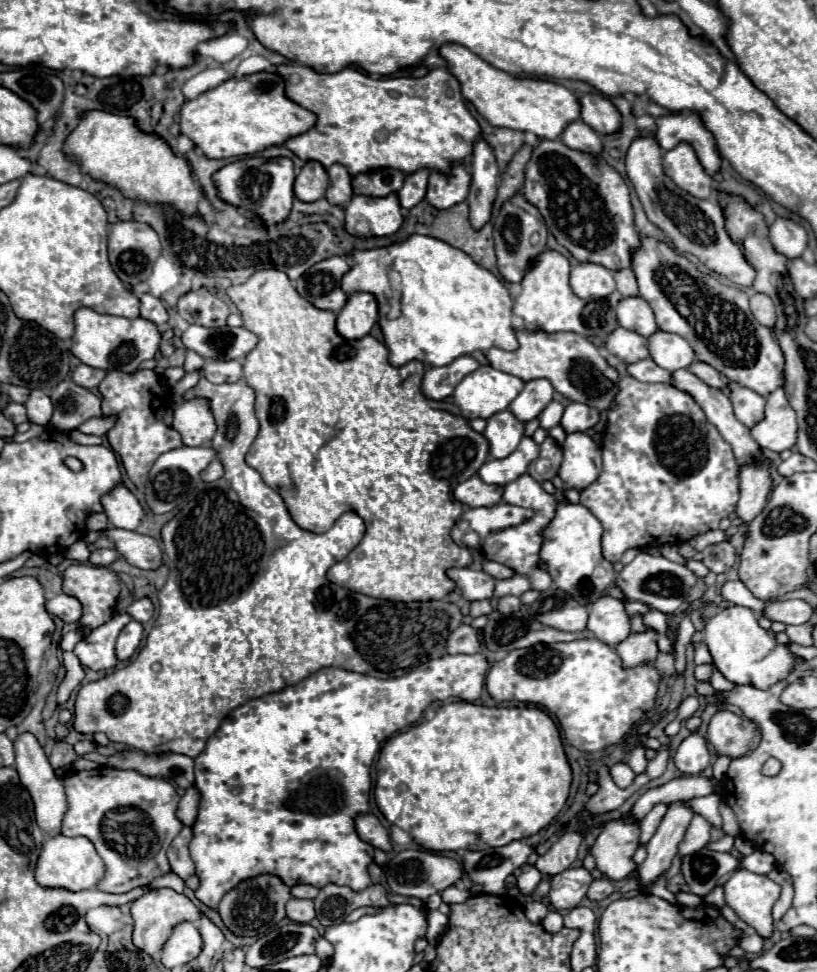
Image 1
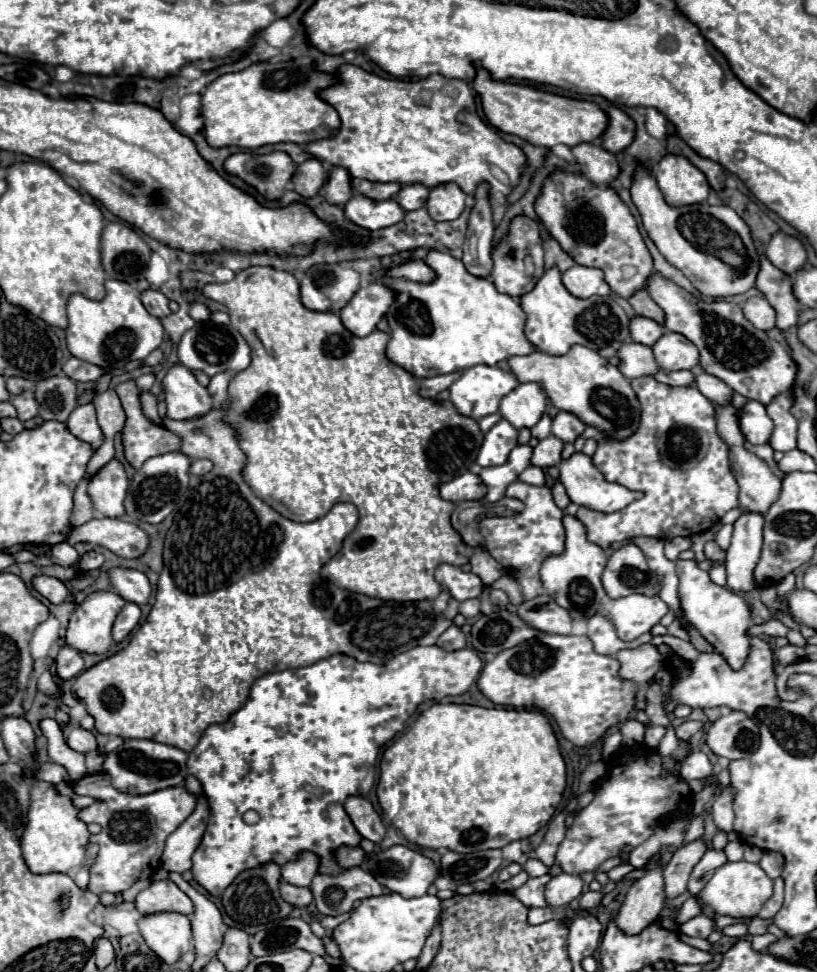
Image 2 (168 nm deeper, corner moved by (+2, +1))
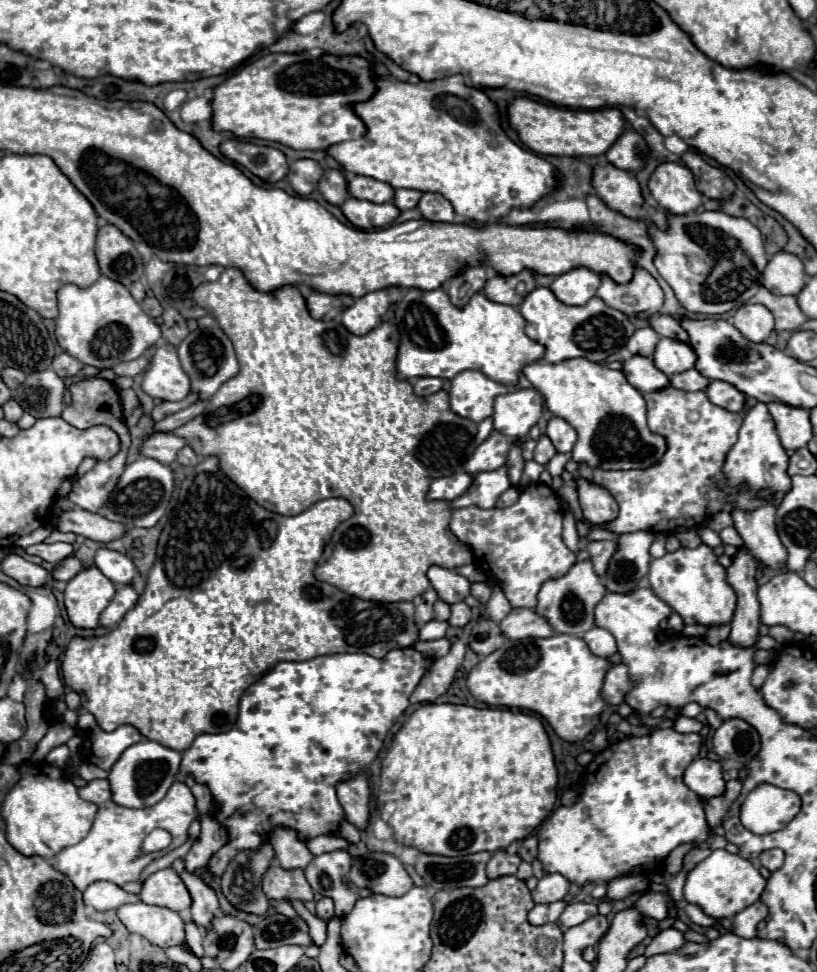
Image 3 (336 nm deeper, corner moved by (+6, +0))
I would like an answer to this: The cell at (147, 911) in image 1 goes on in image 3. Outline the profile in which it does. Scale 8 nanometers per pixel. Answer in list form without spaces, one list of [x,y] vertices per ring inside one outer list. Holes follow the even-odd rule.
[[[161,869],[153,873],[141,889],[141,901],[149,905],[167,907],[173,911],[185,911],[191,907],[189,891],[173,869]]]

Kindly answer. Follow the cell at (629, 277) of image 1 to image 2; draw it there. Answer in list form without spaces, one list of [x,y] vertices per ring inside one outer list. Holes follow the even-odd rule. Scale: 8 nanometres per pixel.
[[[637,290],[637,292],[629,298],[629,304],[633,306],[633,310],[635,310],[639,316],[651,318],[651,320],[655,320],[659,326],[665,328],[665,314],[663,314],[663,310],[651,300],[651,296],[647,294],[647,290]]]

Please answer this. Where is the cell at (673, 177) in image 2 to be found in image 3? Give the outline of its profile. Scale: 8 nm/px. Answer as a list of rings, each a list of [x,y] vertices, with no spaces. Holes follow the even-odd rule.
[[[661,163],[649,179],[649,191],[667,213],[689,213],[701,205],[693,173],[681,163]]]

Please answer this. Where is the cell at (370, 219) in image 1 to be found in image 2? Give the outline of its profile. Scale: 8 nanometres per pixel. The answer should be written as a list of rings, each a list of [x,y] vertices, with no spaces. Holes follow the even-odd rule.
[[[357,194],[345,204],[345,216],[357,226],[373,232],[401,222],[401,216],[405,216],[405,212],[395,200],[375,202],[367,196]]]

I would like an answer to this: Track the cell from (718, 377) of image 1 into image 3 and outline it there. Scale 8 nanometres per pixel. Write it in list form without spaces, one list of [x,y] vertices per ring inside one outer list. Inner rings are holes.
[[[711,381],[705,389],[707,397],[711,403],[727,409],[727,411],[735,411],[735,413],[743,413],[743,401],[745,395],[739,393],[733,385],[725,383],[725,381]]]

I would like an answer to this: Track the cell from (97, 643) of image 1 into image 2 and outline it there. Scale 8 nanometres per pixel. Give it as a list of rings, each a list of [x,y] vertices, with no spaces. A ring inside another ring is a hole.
[[[97,590],[85,596],[77,610],[69,618],[67,642],[79,652],[103,654],[113,644],[111,626],[117,612],[125,606],[125,600],[107,590]]]

